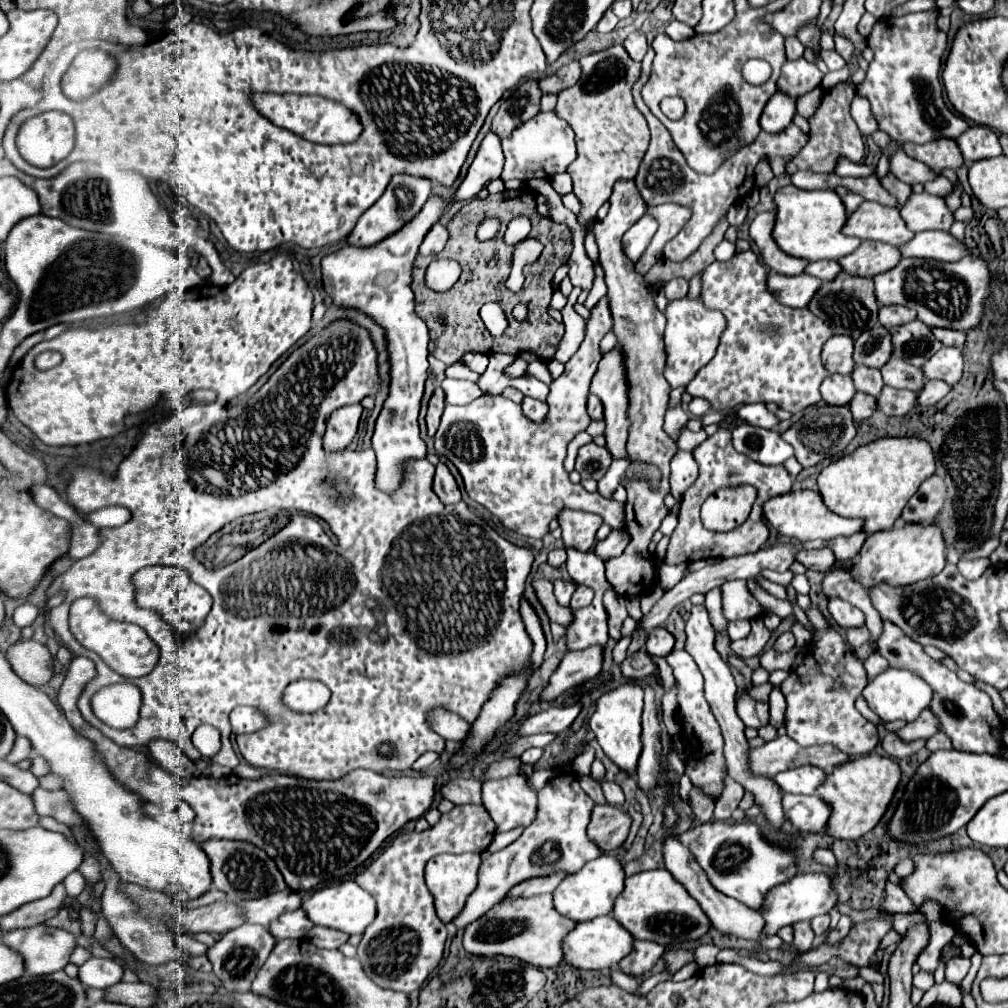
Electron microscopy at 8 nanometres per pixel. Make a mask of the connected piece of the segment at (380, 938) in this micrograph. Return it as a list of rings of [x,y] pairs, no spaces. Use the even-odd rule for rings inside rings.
[[[483,804],[455,806],[451,812],[441,814],[441,820],[425,832],[401,832],[379,858],[355,876],[355,882],[377,902],[377,918],[367,926],[357,948],[357,958],[373,982],[381,988],[411,994],[413,990],[419,990],[427,976],[439,966],[447,928],[439,920],[433,896],[427,890],[425,864],[429,858],[443,852],[481,854],[491,844],[491,834],[495,834],[495,824]]]

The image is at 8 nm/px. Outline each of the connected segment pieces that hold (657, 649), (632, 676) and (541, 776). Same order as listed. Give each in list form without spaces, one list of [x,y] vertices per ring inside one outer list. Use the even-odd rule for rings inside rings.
[[[655,628],[653,632],[649,632],[647,642],[645,642],[645,650],[651,656],[667,656],[675,646],[675,638],[665,630],[665,628]]]
[[[639,650],[635,654],[629,654],[621,662],[621,672],[629,680],[645,680],[645,678],[651,678],[653,670],[655,670],[653,658],[647,652],[643,652],[643,650]]]
[[[543,768],[543,770],[533,770],[533,774],[529,776],[529,782],[533,784],[533,788],[541,790],[549,780],[553,778],[553,768]]]

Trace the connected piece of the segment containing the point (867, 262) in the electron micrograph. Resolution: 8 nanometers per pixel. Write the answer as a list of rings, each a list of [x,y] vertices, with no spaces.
[[[865,240],[857,252],[839,260],[841,268],[853,276],[875,278],[891,268],[895,268],[901,260],[901,252],[889,244]]]

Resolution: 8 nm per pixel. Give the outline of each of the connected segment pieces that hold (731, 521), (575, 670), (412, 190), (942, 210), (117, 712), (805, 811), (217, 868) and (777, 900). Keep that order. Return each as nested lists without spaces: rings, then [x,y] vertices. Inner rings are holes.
[[[753,486],[741,488],[725,488],[709,496],[701,506],[701,522],[711,532],[729,532],[741,526],[755,500]]]
[[[603,646],[565,654],[557,670],[551,674],[549,686],[541,692],[539,702],[553,702],[571,688],[581,686],[585,680],[595,678],[601,670],[601,662],[603,662]]]
[[[395,174],[391,178],[387,190],[383,192],[383,196],[361,216],[361,220],[357,222],[357,226],[349,234],[347,242],[355,244],[355,246],[377,244],[377,240],[383,240],[391,232],[401,228],[401,224],[407,224],[421,210],[421,206],[429,200],[429,196],[431,196],[431,182],[427,178],[417,178],[417,176],[409,176],[409,174]]]
[[[913,192],[903,204],[901,216],[913,232],[919,232],[919,228],[949,230],[949,226],[953,224],[953,212],[947,208],[945,200],[927,192]]]
[[[115,684],[97,692],[91,706],[99,720],[113,728],[125,730],[131,728],[139,718],[141,692],[133,684]]]
[[[783,796],[783,812],[799,832],[819,832],[831,814],[831,806],[819,796]]]
[[[211,838],[201,842],[203,852],[209,856],[211,862],[211,882],[217,890],[225,892],[229,900],[253,900],[257,896],[267,896],[273,892],[285,890],[285,880],[277,870],[275,862],[267,856],[265,850],[257,848],[251,842],[243,840],[221,840]]]
[[[797,874],[789,882],[769,892],[769,896],[765,898],[765,906],[761,908],[761,914],[769,924],[769,936],[773,936],[781,926],[793,924],[797,920],[811,920],[819,914],[829,914],[835,908],[835,904],[837,904],[837,892],[833,890],[831,878],[827,874]]]

